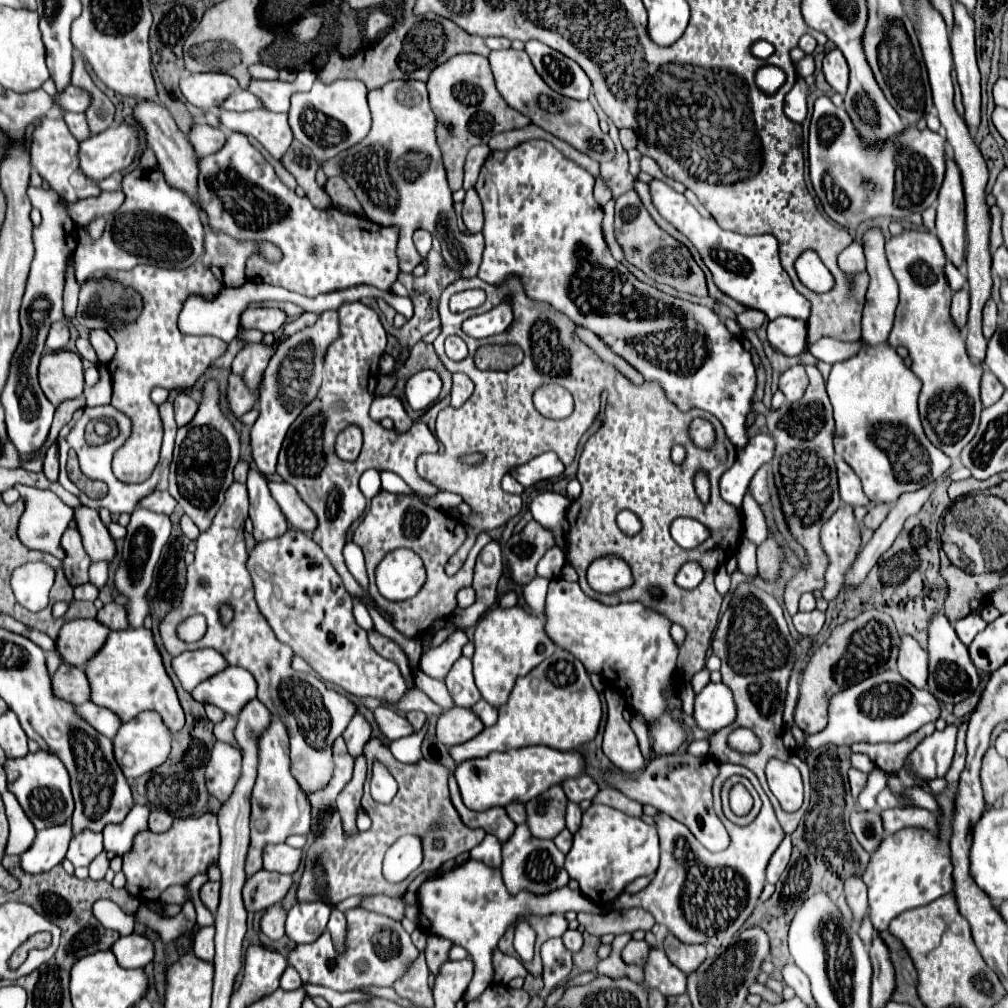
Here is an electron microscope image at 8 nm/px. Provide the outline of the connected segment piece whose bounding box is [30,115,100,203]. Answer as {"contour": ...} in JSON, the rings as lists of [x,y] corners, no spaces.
{"contour":[[[44,117],[32,131],[32,139],[30,139],[30,157],[32,157],[32,169],[36,169],[40,173],[40,177],[44,181],[48,181],[50,189],[54,189],[62,199],[66,199],[68,203],[76,203],[80,199],[86,197],[94,197],[100,195],[98,185],[88,179],[80,167],[78,167],[78,141],[74,139],[74,135],[68,131],[66,123],[60,117]]]}

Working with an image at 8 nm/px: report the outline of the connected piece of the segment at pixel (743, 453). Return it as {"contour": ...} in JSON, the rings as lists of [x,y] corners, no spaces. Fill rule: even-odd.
{"contour":[[[760,433],[750,437],[746,447],[738,449],[736,461],[720,479],[722,499],[740,509],[752,475],[758,471],[762,463],[772,461],[772,453],[774,453],[774,439],[770,435]]]}

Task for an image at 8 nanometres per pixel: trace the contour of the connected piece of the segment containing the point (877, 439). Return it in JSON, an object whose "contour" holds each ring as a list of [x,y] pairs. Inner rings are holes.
{"contour":[[[878,227],[864,233],[864,253],[866,253],[866,271],[870,273],[870,287],[866,293],[866,305],[862,315],[862,337],[860,337],[860,341],[864,341],[864,347],[854,357],[832,365],[826,391],[830,393],[830,403],[834,407],[834,421],[836,421],[834,451],[842,455],[842,459],[860,477],[864,493],[870,501],[894,503],[898,495],[908,491],[918,491],[926,483],[942,479],[944,473],[952,467],[952,459],[948,459],[948,455],[944,455],[938,447],[934,447],[930,439],[924,435],[918,417],[918,393],[922,383],[916,379],[916,375],[904,363],[904,359],[896,353],[896,349],[890,347],[888,343],[888,335],[894,323],[894,311],[898,305],[898,285],[888,267],[884,255],[884,237]]]}

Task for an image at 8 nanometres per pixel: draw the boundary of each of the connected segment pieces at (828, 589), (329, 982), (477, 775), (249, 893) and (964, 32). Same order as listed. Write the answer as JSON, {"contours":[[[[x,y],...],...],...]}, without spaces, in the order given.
{"contours":[[[[852,505],[838,507],[838,511],[824,523],[820,529],[820,545],[828,555],[828,567],[824,575],[826,585],[822,589],[822,597],[832,601],[840,593],[844,571],[852,565],[856,551],[860,549],[860,527]]],[[[350,909],[346,911],[348,919],[348,939],[346,939],[346,953],[340,955],[334,951],[328,931],[324,931],[314,943],[298,945],[288,963],[300,973],[304,983],[316,983],[330,987],[334,991],[356,991],[360,987],[378,985],[378,987],[392,987],[392,983],[406,973],[412,961],[418,957],[418,949],[414,947],[410,935],[404,927],[386,917],[366,909]]],[[[544,745],[510,749],[506,753],[494,751],[482,759],[468,759],[454,769],[464,805],[472,811],[484,811],[490,807],[504,807],[508,803],[526,803],[548,787],[562,783],[566,777],[580,775],[584,771],[584,759],[578,753],[562,753]]],[[[256,871],[256,875],[246,877],[242,899],[246,911],[264,911],[264,907],[270,907],[274,903],[280,903],[284,895],[288,893],[292,885],[290,875],[280,875],[280,873],[270,873],[270,871]]],[[[954,1],[954,29],[950,37],[954,69],[958,75],[958,83],[962,89],[964,103],[964,121],[970,131],[980,125],[980,71],[976,65],[976,49],[974,49],[974,19],[968,15],[964,5]]]]}

